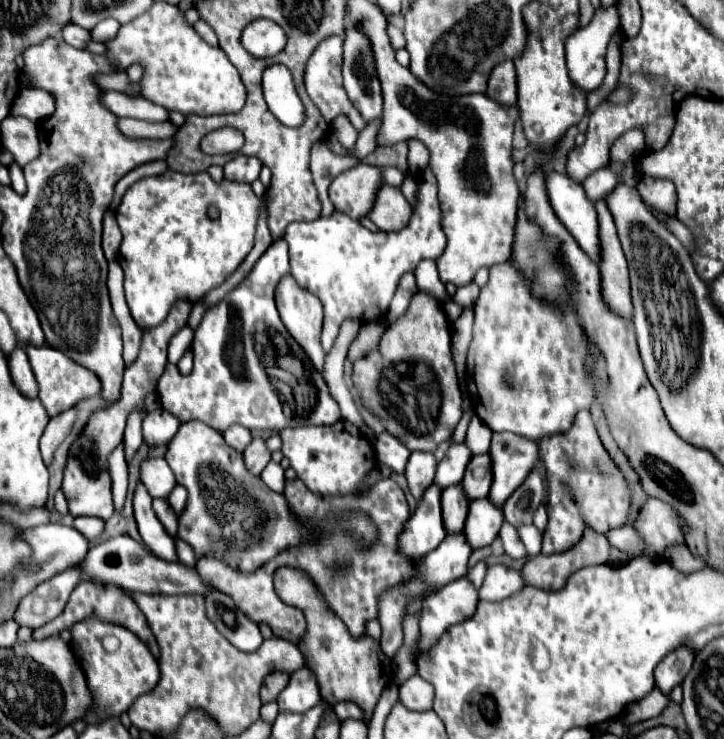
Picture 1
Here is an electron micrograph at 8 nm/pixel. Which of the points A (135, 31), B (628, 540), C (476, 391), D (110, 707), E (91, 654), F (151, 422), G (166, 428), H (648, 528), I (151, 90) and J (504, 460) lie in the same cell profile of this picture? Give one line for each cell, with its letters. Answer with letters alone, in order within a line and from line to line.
A I
B
C
D E
F G
H
J

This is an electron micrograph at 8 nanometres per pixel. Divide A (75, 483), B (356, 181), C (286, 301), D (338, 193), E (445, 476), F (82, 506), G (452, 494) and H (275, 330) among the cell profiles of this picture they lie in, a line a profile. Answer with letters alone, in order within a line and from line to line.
A F
B D
C
E
G
H

